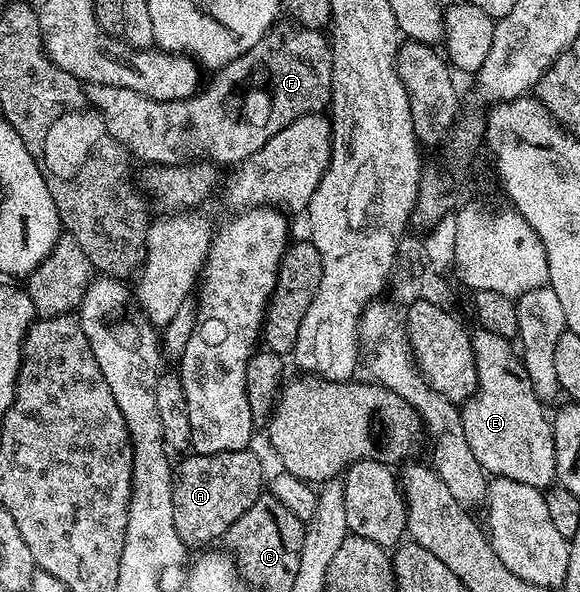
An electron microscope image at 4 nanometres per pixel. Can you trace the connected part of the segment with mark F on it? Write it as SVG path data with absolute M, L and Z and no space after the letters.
M275 24L244 55L232 59L213 74L204 88L190 97L175 101L157 101L115 85L86 85L90 105L104 119L108 131L133 158L150 165L184 165L205 159L219 167L237 166L248 155L260 151L276 131L288 127L295 117L322 113L329 106L332 91L332 51L329 36L320 29L304 29L297 24Z

